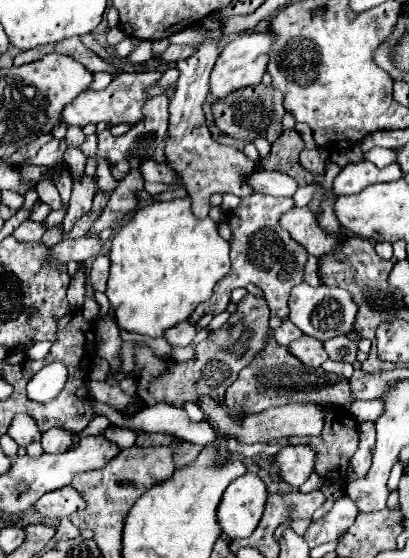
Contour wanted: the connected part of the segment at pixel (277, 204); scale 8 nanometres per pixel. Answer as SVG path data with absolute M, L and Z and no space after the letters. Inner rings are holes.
M250 194L242 198L240 206L230 212L230 230L234 234L234 240L230 242L230 260L232 268L230 272L214 286L214 294L202 302L188 318L190 324L196 326L196 332L204 330L210 320L224 312L230 300L230 292L234 288L242 288L248 284L256 284L270 306L272 316L286 318L288 316L288 296L290 290L302 282L304 264L306 264L306 250L300 248L288 232L284 232L278 224L278 218L282 212L288 212L294 208L292 198L274 198L274 196L262 196L262 194Z

